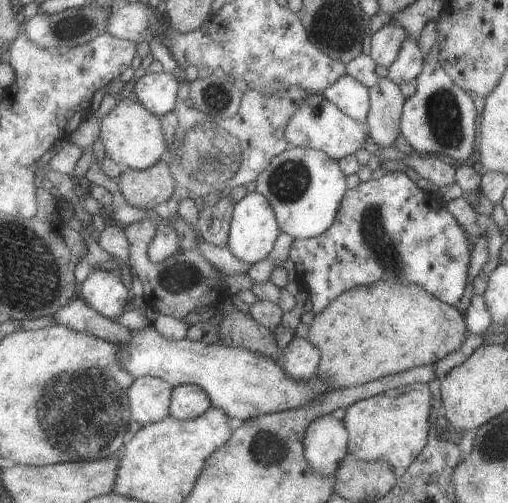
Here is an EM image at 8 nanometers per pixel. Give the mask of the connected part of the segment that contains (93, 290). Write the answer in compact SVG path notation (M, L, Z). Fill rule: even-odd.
M93 270L80 285L79 296L102 315L115 320L131 308L131 292L117 270Z

